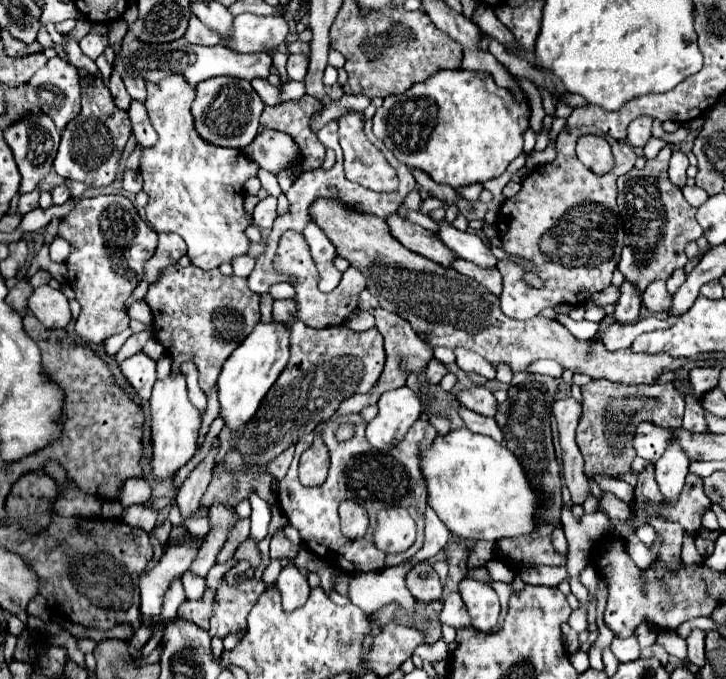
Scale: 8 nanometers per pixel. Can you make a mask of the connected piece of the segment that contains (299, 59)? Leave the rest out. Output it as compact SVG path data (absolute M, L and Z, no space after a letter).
M289 55L289 61L287 61L289 79L303 81L303 77L307 75L307 65L309 65L309 57L307 55Z

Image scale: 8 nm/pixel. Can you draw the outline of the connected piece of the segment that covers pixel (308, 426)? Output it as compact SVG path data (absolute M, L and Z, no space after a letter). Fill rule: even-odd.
M293 321L289 365L269 389L263 405L259 405L259 413L255 413L243 429L235 431L231 439L231 447L247 455L243 457L247 467L215 475L201 499L201 507L209 509L215 501L227 501L227 497L231 497L231 481L239 481L239 489L235 489L235 505L249 499L251 491L267 503L275 503L277 479L267 471L267 463L289 445L297 443L303 435L313 433L319 423L327 421L339 409L345 397L367 393L377 383L383 365L383 335L377 329L365 333L355 333L345 325L337 325L335 329L311 329L303 325L303 321Z

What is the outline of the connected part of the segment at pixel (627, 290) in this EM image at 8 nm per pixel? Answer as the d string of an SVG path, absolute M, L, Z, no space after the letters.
M623 281L621 283L621 297L615 305L615 315L613 317L607 317L603 323L601 323L601 329L599 333L611 325L613 321L619 321L619 323L633 323L639 319L639 311L641 311L641 295L639 289L635 289L635 285L631 285L631 281Z

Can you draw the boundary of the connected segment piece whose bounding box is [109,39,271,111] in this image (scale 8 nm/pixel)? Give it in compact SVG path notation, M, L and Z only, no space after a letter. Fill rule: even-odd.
M125 39L123 41L123 47L121 47L121 53L115 57L115 69L111 73L111 95L113 95L113 101L119 109L127 111L127 91L125 91L125 85L123 85L123 79L121 79L121 73L129 69L131 73L157 73L157 81L169 73L183 73L187 77L187 83L189 85L197 85L205 79L211 79L211 77L237 77L237 79L255 79L255 77L263 77L267 79L269 77L269 69L271 69L271 55L269 53L251 53L251 55L245 55L245 53L235 53L223 45L215 45L215 47L201 47L201 45L191 45L187 43L185 39L177 39L173 43L167 43L167 45L145 45L141 41L135 41L135 39Z

